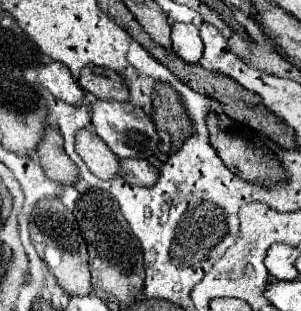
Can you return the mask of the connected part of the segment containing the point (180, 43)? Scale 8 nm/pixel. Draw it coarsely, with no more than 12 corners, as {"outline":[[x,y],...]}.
{"outline":[[172,25],[174,53],[190,65],[204,53],[198,29]]}

